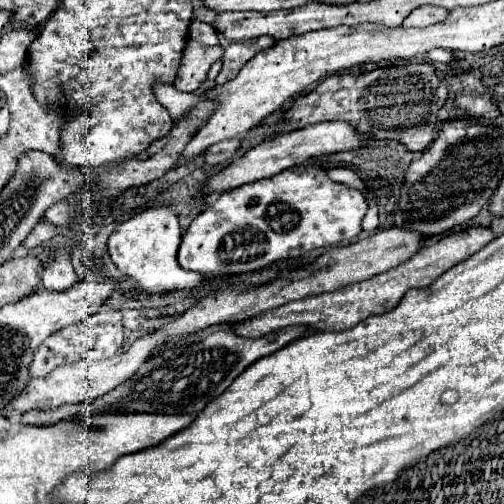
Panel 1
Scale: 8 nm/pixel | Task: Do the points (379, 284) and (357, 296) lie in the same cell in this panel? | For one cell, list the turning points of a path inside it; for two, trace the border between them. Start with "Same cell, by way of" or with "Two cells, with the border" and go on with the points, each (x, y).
Same cell, by way of (371, 289), (364, 296)

